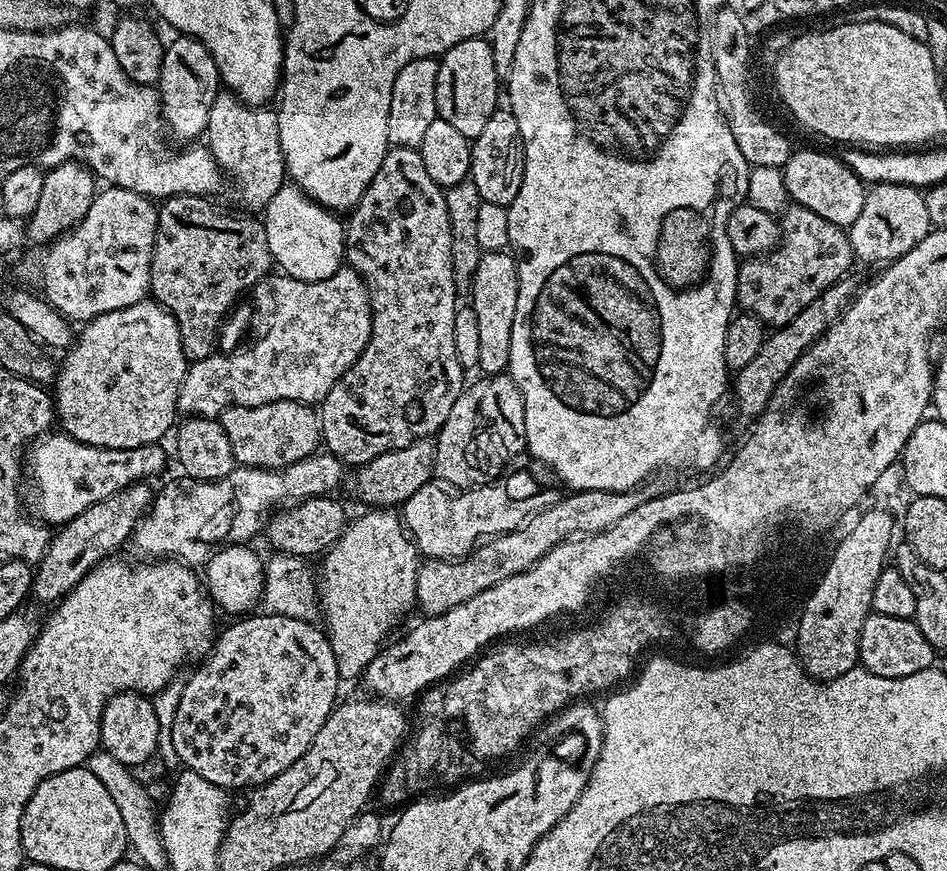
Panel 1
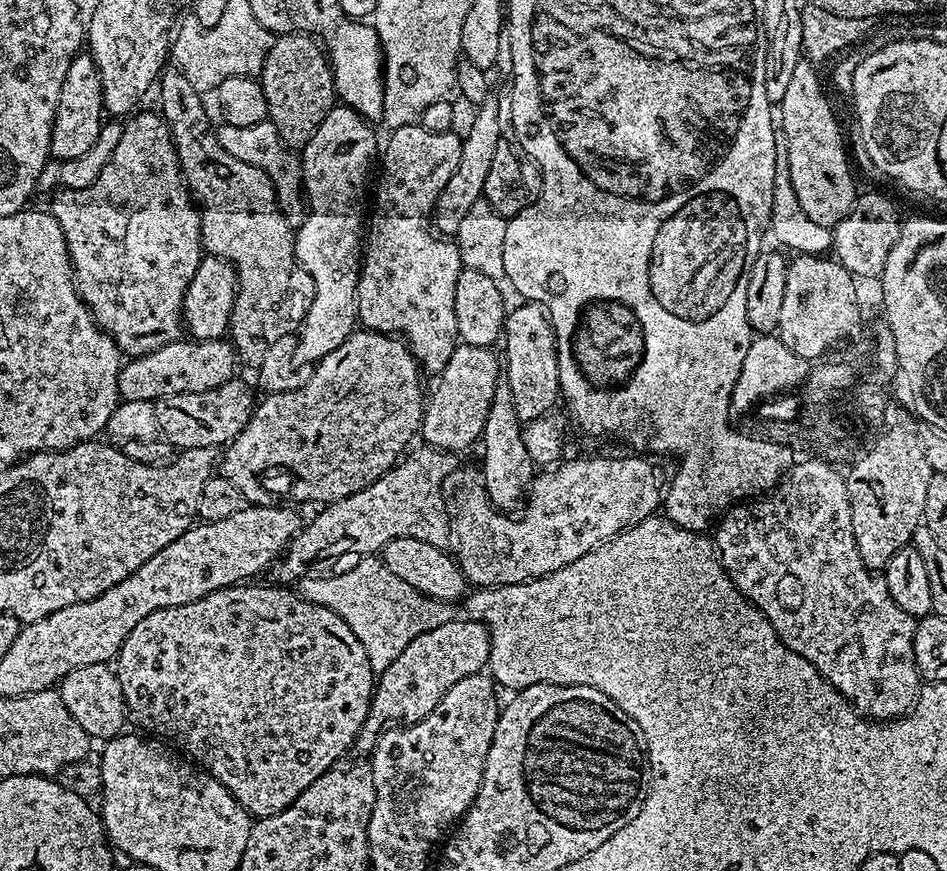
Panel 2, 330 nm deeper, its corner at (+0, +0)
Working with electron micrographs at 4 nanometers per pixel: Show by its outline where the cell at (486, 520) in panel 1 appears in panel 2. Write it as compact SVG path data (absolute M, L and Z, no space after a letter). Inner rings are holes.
M640 454L631 455L588 456L585 460L565 459L559 466L537 471L533 475L526 503L519 513L520 520L515 520L515 515L505 514L496 508L488 499L488 491L483 483L466 485L456 496L456 508L454 504L454 515L450 520L450 548L456 563L464 571L465 581L472 586L490 588L497 584L523 584L525 580L549 576L552 572L562 570L562 566L570 566L575 560L582 558L582 554L594 550L617 532L653 515L661 507L662 488L660 492L651 466L644 461L647 459Z

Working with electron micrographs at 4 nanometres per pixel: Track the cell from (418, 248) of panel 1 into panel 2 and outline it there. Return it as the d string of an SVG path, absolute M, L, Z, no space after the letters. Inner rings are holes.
M422 123L402 126L401 128L391 129L392 137L388 140L388 145L383 145L382 156L384 152L384 161L380 164L380 181L376 184L376 201L370 204L370 215L366 220L366 247L362 252L362 263L360 266L360 281L356 287L356 319L369 332L382 332L385 334L395 334L403 339L411 350L412 356L416 359L425 373L439 374L450 362L454 350L458 346L458 318L454 314L454 290L458 290L458 278L464 271L464 260L460 257L460 245L452 238L441 238L434 231L433 212L436 209L436 203L439 195L446 190L446 184L451 176L458 169L459 158L462 157L461 140L451 131L431 132L425 128Z

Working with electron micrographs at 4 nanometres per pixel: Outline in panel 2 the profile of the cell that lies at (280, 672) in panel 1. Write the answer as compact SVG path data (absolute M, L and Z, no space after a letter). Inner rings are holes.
M248 586L219 588L209 596L190 602L186 606L158 610L142 618L142 622L138 622L134 630L130 630L126 642L121 646L120 655L114 661L114 671L122 686L131 723L136 723L138 727L145 728L156 736L176 740L177 746L185 748L197 760L195 763L203 771L213 776L222 786L226 786L226 790L246 809L249 816L259 818L273 816L290 807L322 773L329 771L337 763L335 760L347 748L351 749L355 745L356 735L362 730L370 710L374 673L366 650L362 642L358 642L354 630L350 630L350 626L346 626L342 617L334 614L329 608L305 600L295 591L287 592L284 589L287 587L284 586L276 586L280 588L244 587Z

